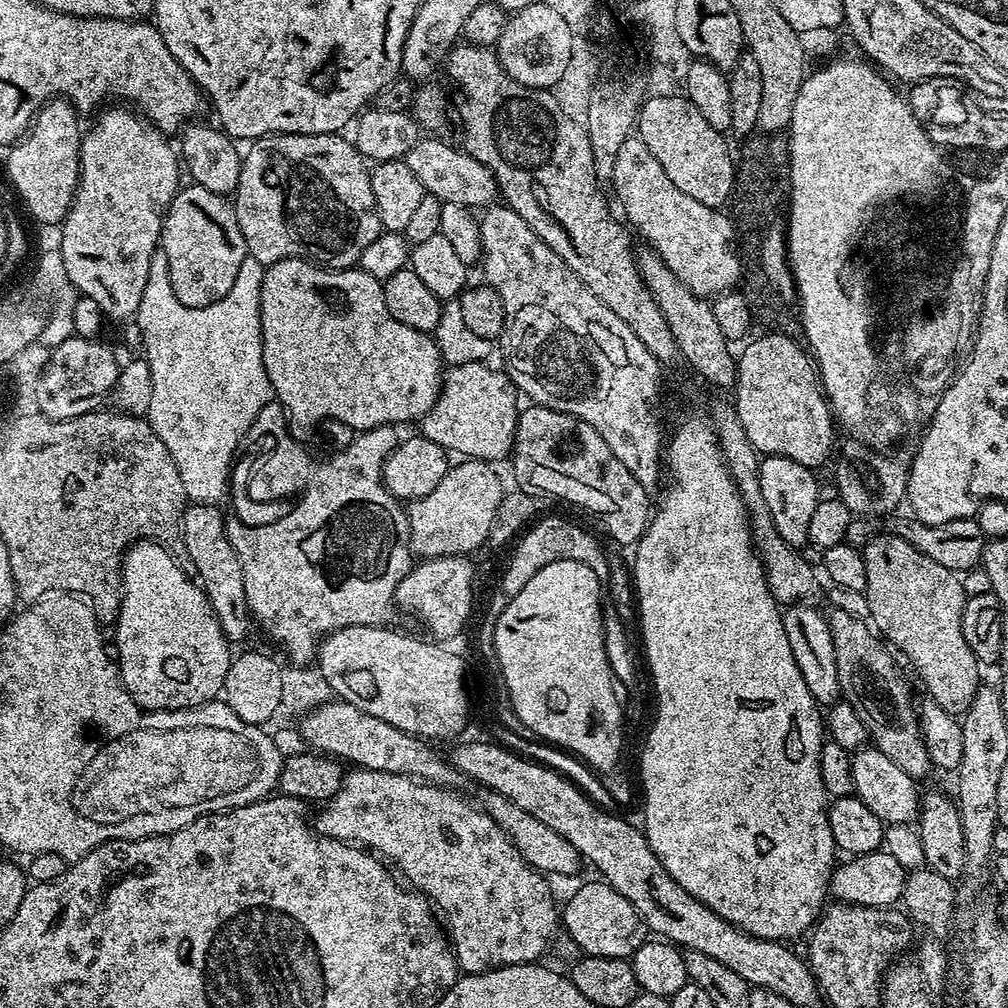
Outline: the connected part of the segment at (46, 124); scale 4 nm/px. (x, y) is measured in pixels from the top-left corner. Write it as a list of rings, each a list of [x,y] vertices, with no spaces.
[[[53,98],[36,113],[34,123],[28,131],[7,149],[8,180],[14,191],[24,203],[23,211],[41,220],[44,224],[59,225],[72,208],[72,199],[76,197],[76,188],[80,185],[80,145],[82,143],[81,117],[77,109],[63,98]]]

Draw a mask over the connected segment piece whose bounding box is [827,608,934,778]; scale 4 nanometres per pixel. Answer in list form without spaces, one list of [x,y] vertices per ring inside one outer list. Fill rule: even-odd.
[[[832,608],[827,613],[827,618],[828,629],[834,638],[834,658],[838,662],[838,682],[843,699],[850,706],[854,706],[854,710],[858,710],[858,718],[866,722],[871,743],[913,778],[921,778],[920,776],[926,775],[928,771],[933,771],[934,765],[920,730],[917,705],[912,705],[912,692],[908,689],[907,682],[900,677],[900,672],[892,661],[893,653],[886,647],[885,641],[865,621],[846,614],[844,610]]]

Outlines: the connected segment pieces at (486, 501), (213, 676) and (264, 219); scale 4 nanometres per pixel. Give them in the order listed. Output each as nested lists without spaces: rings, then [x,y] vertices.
[[[464,458],[461,464],[453,463],[448,473],[420,500],[411,501],[407,505],[408,513],[408,546],[412,550],[413,557],[431,558],[434,556],[463,556],[472,554],[479,544],[483,545],[490,534],[490,526],[498,514],[498,506],[502,502],[506,491],[506,485],[500,481],[500,476],[495,472],[491,463]]]
[[[136,542],[131,545],[125,551],[122,557],[122,587],[120,589],[120,613],[116,615],[116,623],[114,625],[114,631],[116,631],[116,652],[114,648],[114,656],[118,661],[118,671],[120,673],[120,682],[124,686],[124,691],[130,697],[135,704],[139,704],[141,709],[144,710],[175,710],[178,708],[196,708],[199,704],[207,704],[209,700],[217,699],[224,691],[224,679],[226,678],[227,671],[230,670],[230,666],[232,664],[232,659],[234,657],[233,650],[228,649],[230,647],[230,641],[227,636],[225,636],[222,629],[220,629],[220,623],[218,622],[218,618],[214,614],[214,610],[210,606],[210,602],[206,598],[206,594],[204,593],[204,589],[200,587],[199,583],[195,579],[188,580],[188,576],[183,572],[182,569],[176,565],[176,560],[171,556],[170,553],[167,552],[165,545],[160,542]]]
[[[278,132],[270,136],[261,136],[259,140],[251,141],[247,145],[240,161],[238,186],[234,193],[234,207],[238,230],[242,230],[242,238],[248,247],[248,255],[254,257],[259,264],[270,265],[290,258],[298,257],[299,260],[310,260],[323,267],[333,270],[350,268],[359,265],[362,250],[374,242],[382,231],[380,219],[374,206],[374,190],[370,190],[370,164],[361,156],[355,143],[351,139],[343,140],[343,135],[327,132],[326,134],[294,134],[293,132]]]

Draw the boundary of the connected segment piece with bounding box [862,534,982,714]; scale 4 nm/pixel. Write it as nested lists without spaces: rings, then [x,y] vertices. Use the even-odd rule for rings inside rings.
[[[873,535],[864,544],[862,553],[866,570],[863,593],[870,602],[870,620],[875,631],[897,653],[900,651],[912,663],[912,668],[920,675],[925,690],[932,695],[929,696],[931,703],[953,714],[967,712],[976,696],[976,691],[982,686],[980,680],[982,665],[974,658],[974,650],[966,646],[966,638],[962,634],[962,610],[966,597],[960,585],[960,576],[944,569],[903,536]]]

